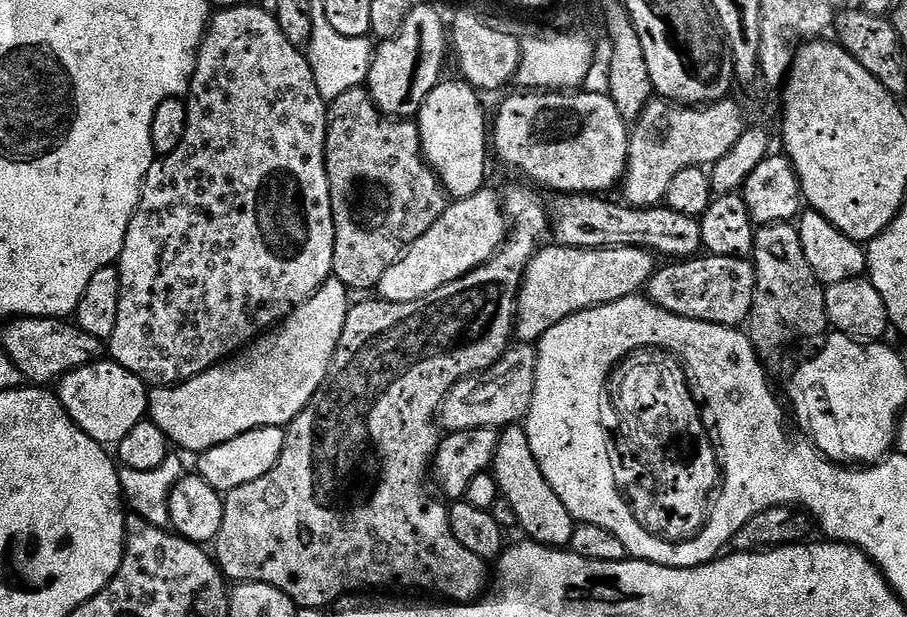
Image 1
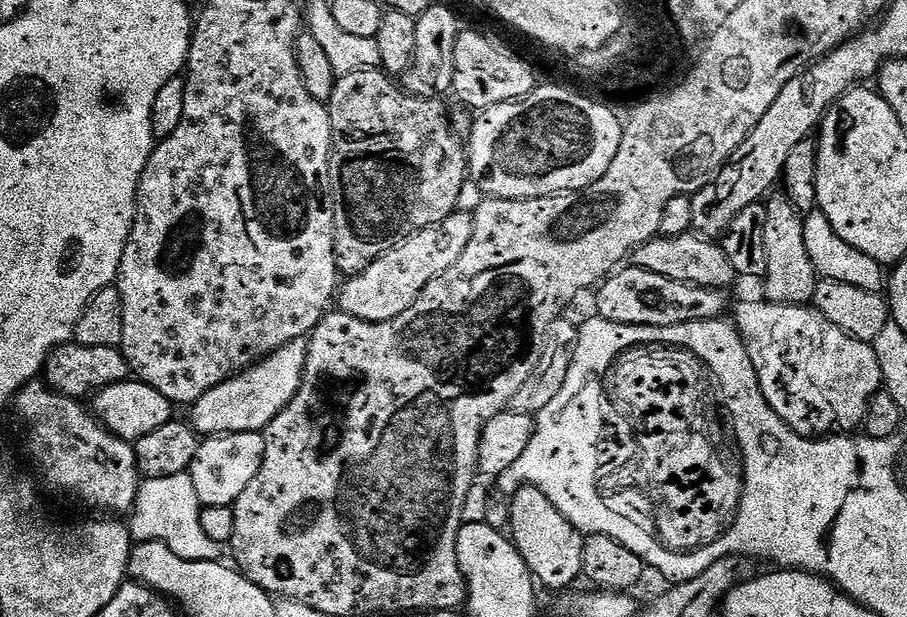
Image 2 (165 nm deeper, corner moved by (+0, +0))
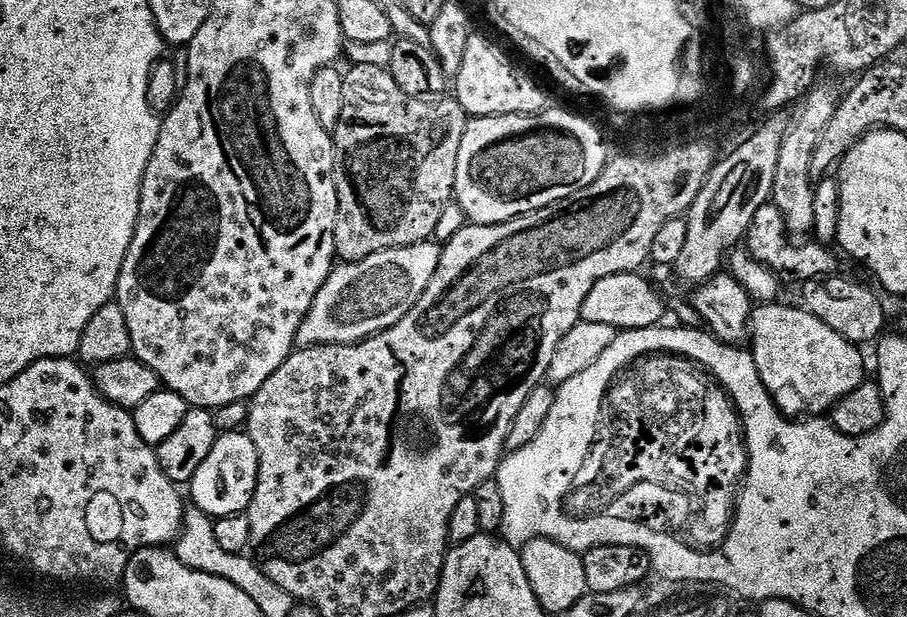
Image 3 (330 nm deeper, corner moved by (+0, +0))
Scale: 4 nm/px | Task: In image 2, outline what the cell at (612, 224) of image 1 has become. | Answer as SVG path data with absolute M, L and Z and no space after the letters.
M693 230L677 236L657 235L647 240L642 246L632 251L631 263L642 270L651 270L653 274L662 274L662 278L674 278L674 282L697 284L703 288L731 289L731 284L738 280L730 258L726 258L723 243L712 238L705 238Z

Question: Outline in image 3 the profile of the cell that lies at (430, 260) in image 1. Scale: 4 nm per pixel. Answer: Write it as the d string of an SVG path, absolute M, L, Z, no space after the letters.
M425 242L382 250L365 260L333 267L298 330L297 345L309 348L319 344L357 344L402 322L418 298L426 294L426 286L430 286L430 278L438 270L440 250L439 243Z

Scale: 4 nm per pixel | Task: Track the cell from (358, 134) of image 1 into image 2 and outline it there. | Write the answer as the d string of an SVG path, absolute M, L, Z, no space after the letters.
M380 68L358 70L354 74L346 74L337 79L334 94L326 102L326 107L332 123L332 178L338 189L338 203L334 214L334 226L336 227L334 230L334 258L336 259L337 273L341 277L357 276L382 254L386 254L402 242L406 242L406 238L426 230L432 224L440 224L446 218L450 218L452 212L457 211L458 198L462 194L465 184L469 183L470 180L468 153L465 141L462 138L460 141L461 133L458 131L453 117L451 115L448 117L448 108L440 100L443 99L412 95Z

